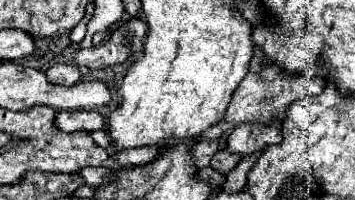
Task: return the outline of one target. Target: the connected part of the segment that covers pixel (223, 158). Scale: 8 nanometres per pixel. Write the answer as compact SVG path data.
M222 149L222 151L218 151L218 153L212 157L210 167L226 175L230 169L234 169L234 167L238 165L238 161L240 161L240 159L242 159L242 155L240 155L240 153L232 153L230 149Z

